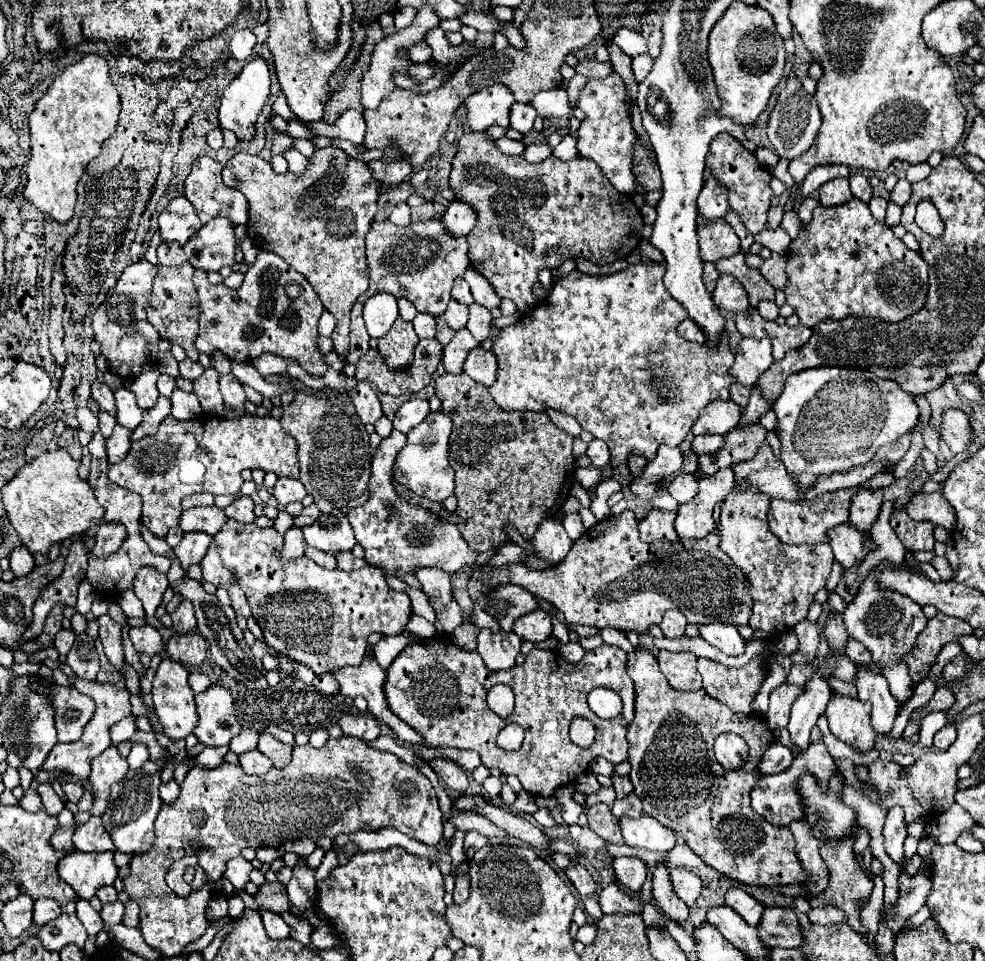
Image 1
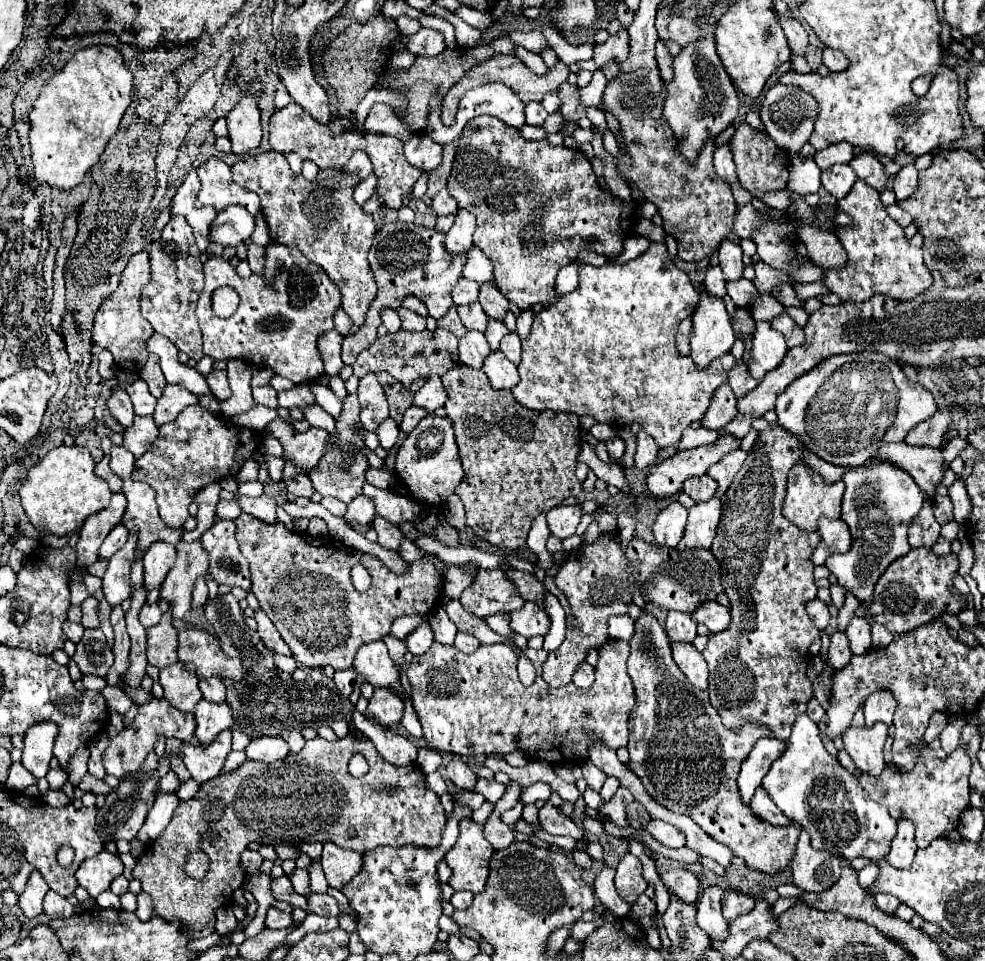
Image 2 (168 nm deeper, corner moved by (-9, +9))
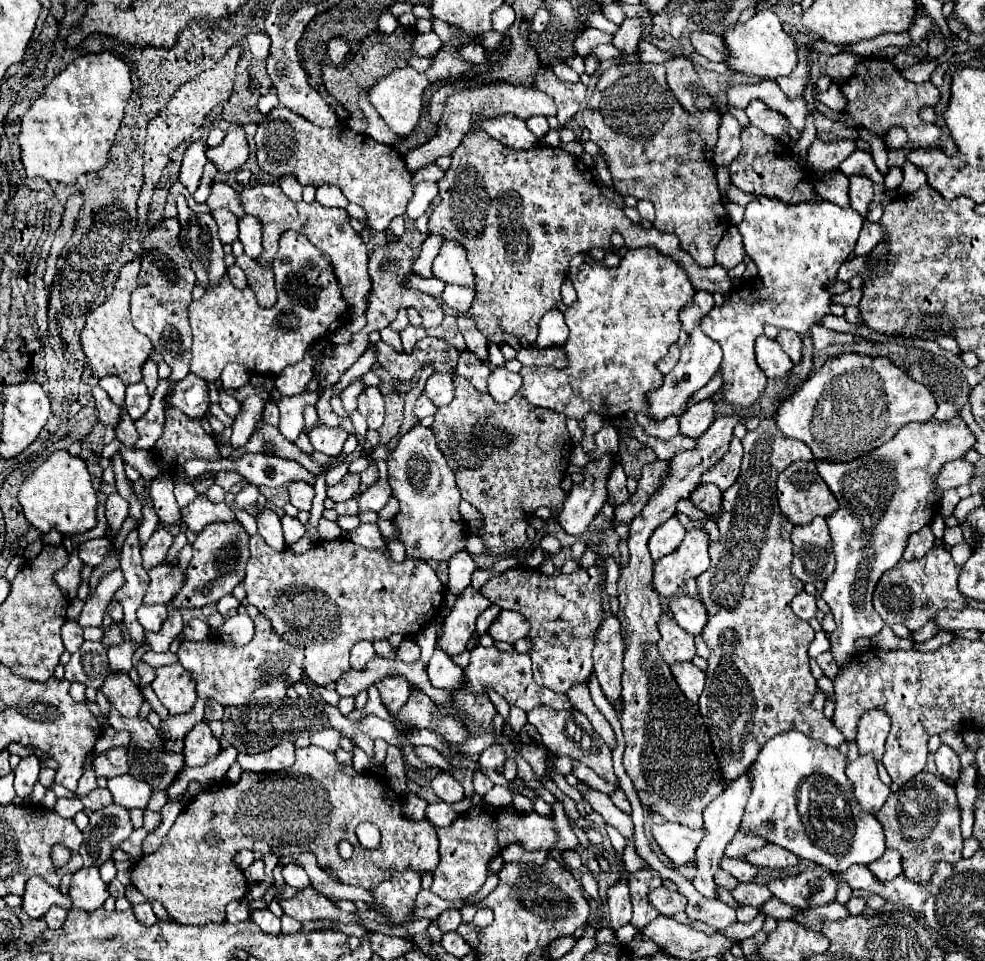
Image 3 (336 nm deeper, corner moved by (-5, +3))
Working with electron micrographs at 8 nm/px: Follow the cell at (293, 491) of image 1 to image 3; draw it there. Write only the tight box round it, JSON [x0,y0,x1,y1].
[288,482,314,510]

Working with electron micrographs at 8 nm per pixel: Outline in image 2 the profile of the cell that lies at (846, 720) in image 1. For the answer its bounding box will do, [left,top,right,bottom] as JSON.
[844,722,888,778]

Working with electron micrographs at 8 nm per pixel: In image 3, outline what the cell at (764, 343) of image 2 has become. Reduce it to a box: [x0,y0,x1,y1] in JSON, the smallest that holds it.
[756,336,794,378]

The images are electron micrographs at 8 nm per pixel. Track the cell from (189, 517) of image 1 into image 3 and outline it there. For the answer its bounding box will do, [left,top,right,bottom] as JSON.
[236,486,258,508]

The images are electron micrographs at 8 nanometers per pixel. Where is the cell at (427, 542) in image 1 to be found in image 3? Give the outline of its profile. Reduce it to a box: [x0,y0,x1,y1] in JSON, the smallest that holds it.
[414,396,436,420]

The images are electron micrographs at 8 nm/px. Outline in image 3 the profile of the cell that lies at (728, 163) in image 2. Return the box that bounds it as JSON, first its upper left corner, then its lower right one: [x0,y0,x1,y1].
[714,112,742,168]

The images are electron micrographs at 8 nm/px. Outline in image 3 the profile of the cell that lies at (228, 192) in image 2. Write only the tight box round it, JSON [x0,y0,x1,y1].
[206,180,246,218]

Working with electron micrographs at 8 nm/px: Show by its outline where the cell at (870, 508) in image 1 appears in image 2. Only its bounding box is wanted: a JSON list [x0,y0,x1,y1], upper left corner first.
[826,460,924,606]

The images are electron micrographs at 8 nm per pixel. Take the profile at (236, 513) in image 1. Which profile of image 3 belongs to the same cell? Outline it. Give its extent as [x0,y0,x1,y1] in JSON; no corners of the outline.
[256,508,284,550]

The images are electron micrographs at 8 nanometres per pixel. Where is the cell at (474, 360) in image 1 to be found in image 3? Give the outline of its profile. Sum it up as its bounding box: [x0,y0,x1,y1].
[488,366,522,402]

